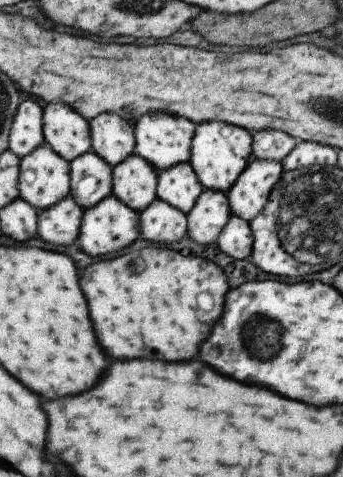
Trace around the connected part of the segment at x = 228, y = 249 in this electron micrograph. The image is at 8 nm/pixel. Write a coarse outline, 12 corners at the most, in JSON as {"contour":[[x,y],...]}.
{"contour":[[231,216],[216,242],[234,259],[249,260],[250,224]]}

